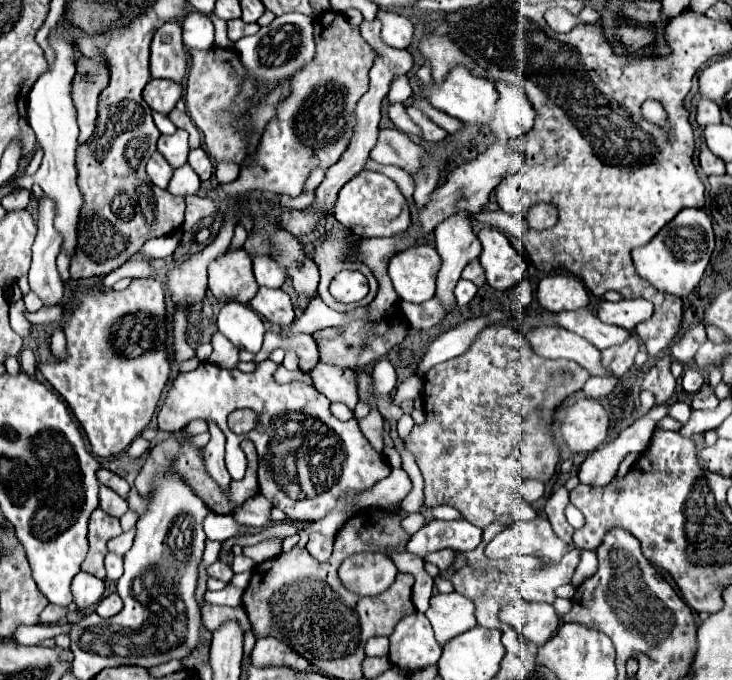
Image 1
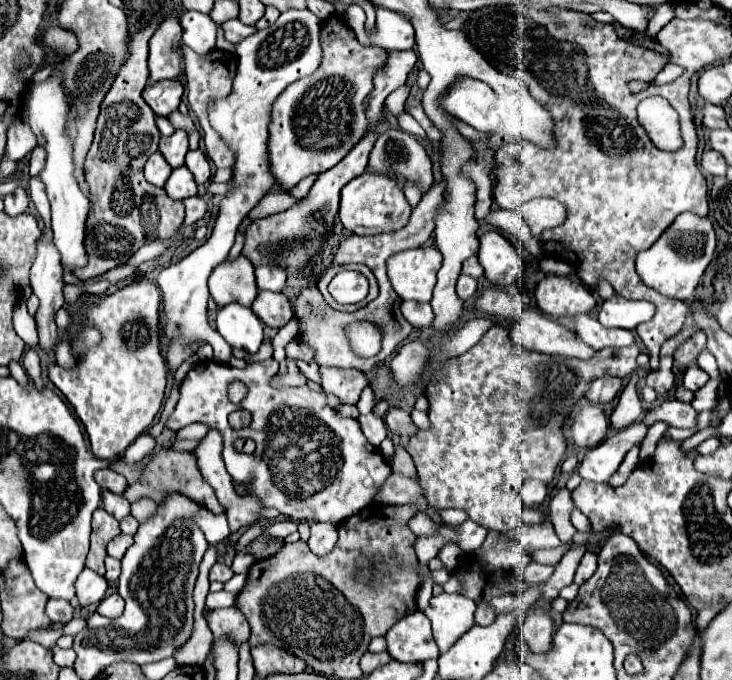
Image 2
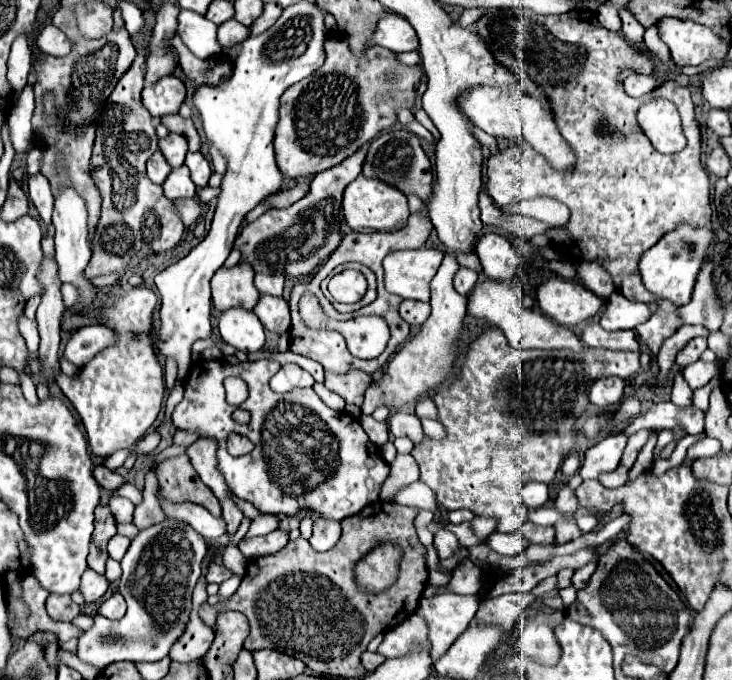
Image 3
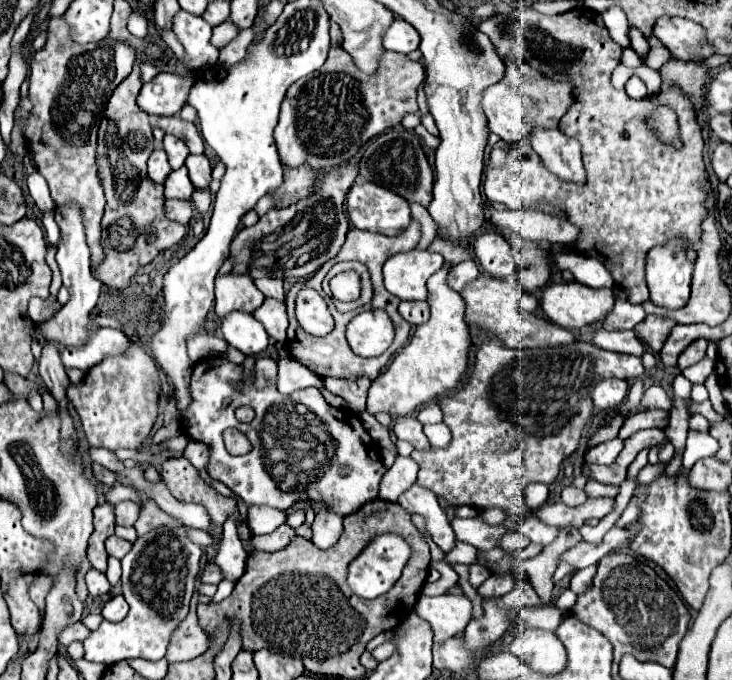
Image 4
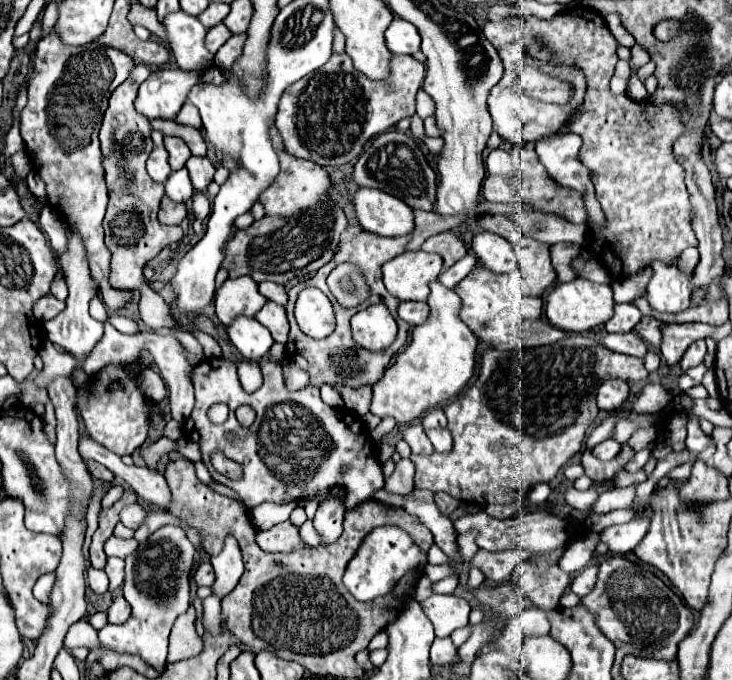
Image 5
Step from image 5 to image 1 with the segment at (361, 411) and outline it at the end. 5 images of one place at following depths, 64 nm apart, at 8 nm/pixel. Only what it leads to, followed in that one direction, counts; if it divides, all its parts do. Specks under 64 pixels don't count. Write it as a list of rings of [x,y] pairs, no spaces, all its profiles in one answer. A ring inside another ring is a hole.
[[[316,364],[312,370],[314,388],[322,392],[330,402],[342,402],[348,408],[354,408],[358,402],[356,392],[356,370],[338,368],[332,364]]]

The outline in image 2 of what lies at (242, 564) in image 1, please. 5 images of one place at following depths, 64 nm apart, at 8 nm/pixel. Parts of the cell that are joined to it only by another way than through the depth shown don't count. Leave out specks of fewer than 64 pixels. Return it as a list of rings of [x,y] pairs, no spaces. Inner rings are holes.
[[[237,553],[231,565],[234,573],[248,573],[248,568],[256,562],[250,554]]]

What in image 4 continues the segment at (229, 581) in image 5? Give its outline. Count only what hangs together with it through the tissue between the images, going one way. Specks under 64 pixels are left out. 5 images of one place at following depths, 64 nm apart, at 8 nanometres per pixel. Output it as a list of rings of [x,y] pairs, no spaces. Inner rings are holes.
[[[230,518],[228,524],[224,524],[224,536],[220,542],[220,550],[214,558],[214,564],[220,568],[224,580],[236,582],[242,574],[244,574],[244,566],[246,566],[246,550],[238,538],[236,532],[236,524]]]

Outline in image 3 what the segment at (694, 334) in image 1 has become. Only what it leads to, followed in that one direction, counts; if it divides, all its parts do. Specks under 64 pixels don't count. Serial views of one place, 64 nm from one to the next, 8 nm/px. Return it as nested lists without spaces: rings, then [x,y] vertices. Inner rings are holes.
[[[694,338],[694,340],[690,340],[690,342],[686,344],[686,348],[678,352],[678,356],[676,356],[676,364],[684,368],[684,366],[688,366],[688,364],[700,360],[700,356],[702,356],[702,352],[704,352],[706,348],[708,348],[706,338]]]

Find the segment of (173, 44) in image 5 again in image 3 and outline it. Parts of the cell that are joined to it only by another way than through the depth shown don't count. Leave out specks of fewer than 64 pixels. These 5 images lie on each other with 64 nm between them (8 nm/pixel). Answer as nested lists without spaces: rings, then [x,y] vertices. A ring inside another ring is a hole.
[[[180,10],[178,36],[188,46],[188,50],[202,60],[222,52],[220,44],[216,42],[216,24],[206,20],[202,14],[196,14],[190,10]]]

